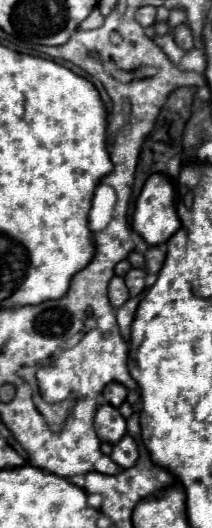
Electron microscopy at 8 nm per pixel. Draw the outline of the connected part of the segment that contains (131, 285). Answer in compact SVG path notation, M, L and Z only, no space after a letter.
M132 268L126 276L124 276L126 284L128 284L128 290L130 290L130 296L138 296L142 290L144 290L144 280L146 280L146 270L138 270L138 268Z

